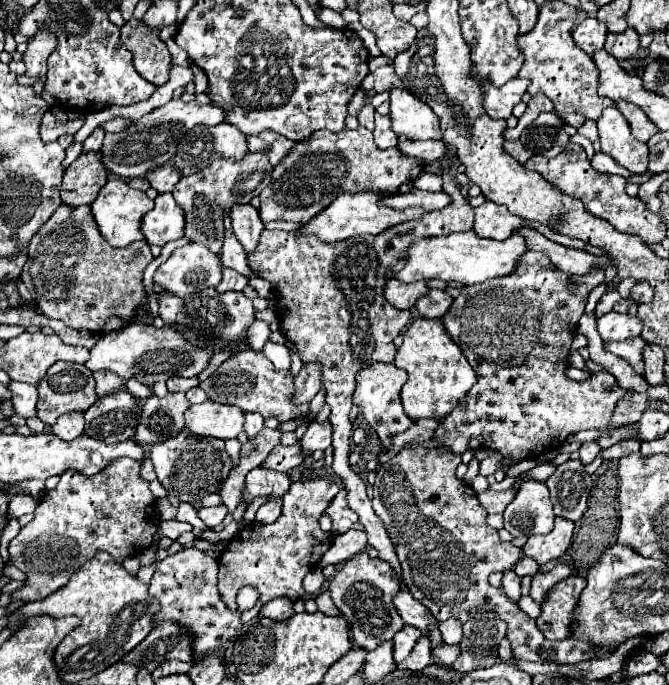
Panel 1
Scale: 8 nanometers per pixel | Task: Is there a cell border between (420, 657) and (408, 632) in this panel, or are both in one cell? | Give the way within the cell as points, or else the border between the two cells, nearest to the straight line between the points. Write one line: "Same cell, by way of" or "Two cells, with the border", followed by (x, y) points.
Two cells, with the border (397, 664), (401, 663), (404, 659), (408, 658), (408, 655), (410, 655), (412, 649), (420, 640), (421, 634)

